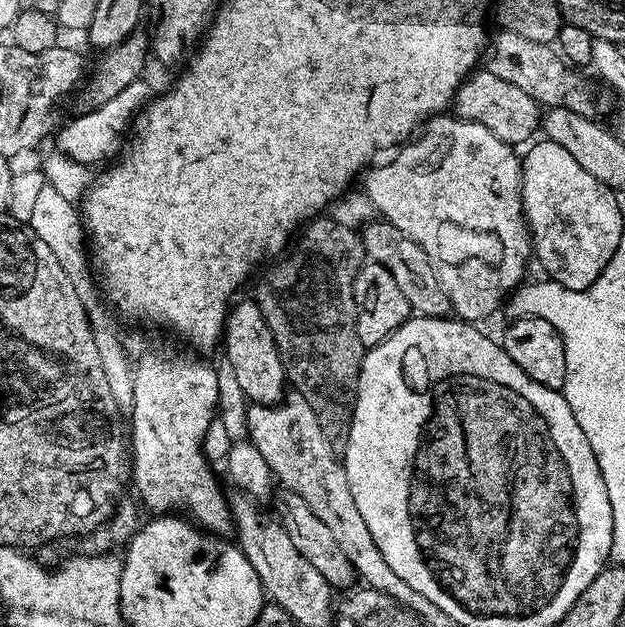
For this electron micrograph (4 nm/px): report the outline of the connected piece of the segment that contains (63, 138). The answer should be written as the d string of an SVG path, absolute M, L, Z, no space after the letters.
M144 78L138 79L124 88L119 95L114 96L112 100L108 100L106 104L79 113L80 116L70 121L62 130L60 128L57 131L59 134L58 136L56 134L54 138L55 149L87 166L102 161L106 156L107 158L115 157L124 144L124 128L129 127L133 118L153 97L154 91L146 81L147 79Z

